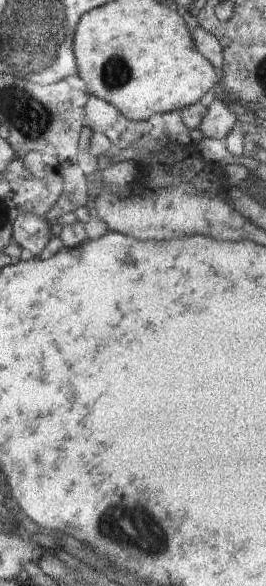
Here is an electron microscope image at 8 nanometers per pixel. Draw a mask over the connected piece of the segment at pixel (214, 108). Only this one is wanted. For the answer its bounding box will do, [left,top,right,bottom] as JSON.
[200,100,239,141]

